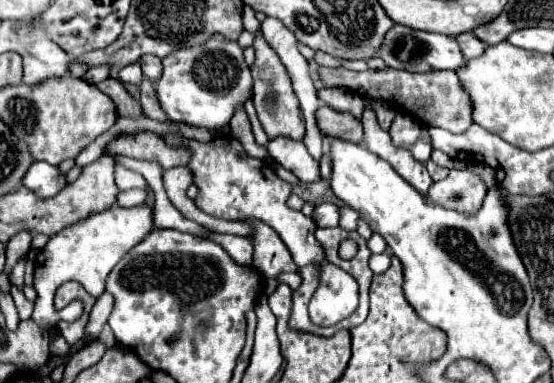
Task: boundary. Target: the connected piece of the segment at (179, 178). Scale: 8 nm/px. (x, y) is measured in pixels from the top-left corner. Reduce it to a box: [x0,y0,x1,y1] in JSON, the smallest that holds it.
[163,167,249,237]

